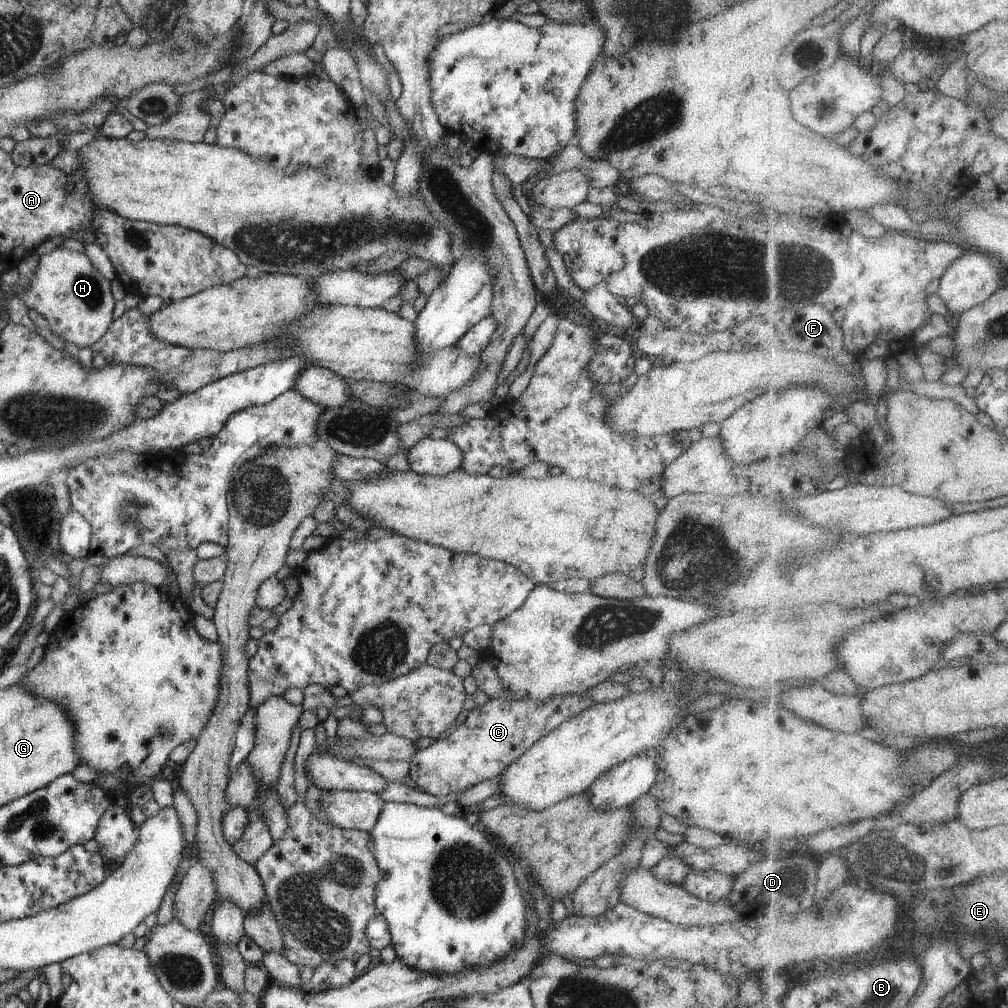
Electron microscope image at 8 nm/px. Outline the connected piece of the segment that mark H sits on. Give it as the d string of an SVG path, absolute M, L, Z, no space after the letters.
M58 248L39 258L37 267L29 283L19 292L18 296L30 311L36 311L49 322L49 329L60 339L68 340L79 348L91 347L100 340L112 324L115 299L110 291L110 281L106 280L97 268L93 267L89 257L84 253Z

